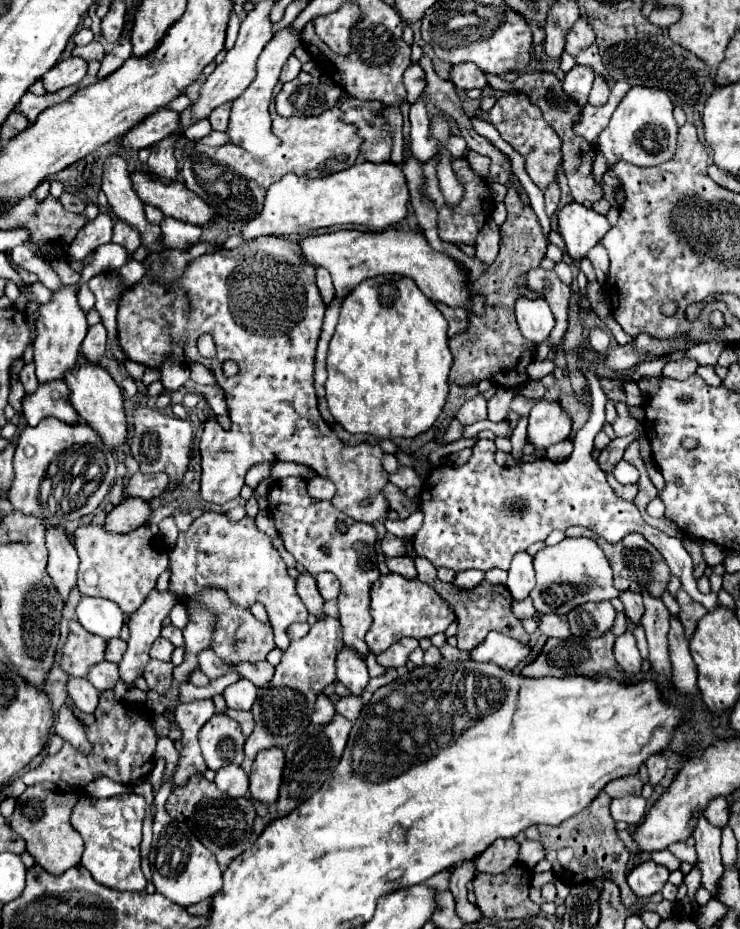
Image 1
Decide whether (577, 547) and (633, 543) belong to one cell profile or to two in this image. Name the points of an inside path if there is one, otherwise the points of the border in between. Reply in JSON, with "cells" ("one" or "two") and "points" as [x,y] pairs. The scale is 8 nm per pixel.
{"cells":"two","points":[[565,537],[586,537],[595,540],[607,556],[613,570],[614,586],[620,591]]}

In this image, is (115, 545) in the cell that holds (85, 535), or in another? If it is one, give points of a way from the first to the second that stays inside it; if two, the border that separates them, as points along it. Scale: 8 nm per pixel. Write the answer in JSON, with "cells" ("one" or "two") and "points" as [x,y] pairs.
{"cells":"one","points":[[100,537]]}

